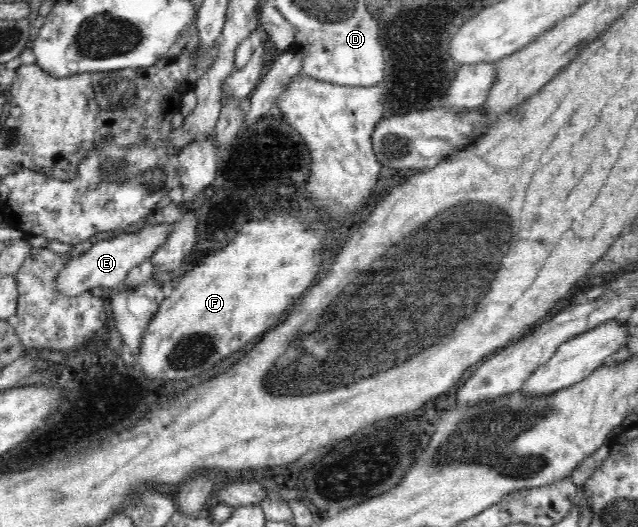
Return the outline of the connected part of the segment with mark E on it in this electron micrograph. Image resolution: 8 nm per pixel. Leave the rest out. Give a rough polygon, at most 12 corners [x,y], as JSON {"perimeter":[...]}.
{"perimeter":[[173,224],[103,237],[62,269],[56,292],[115,290]]}

